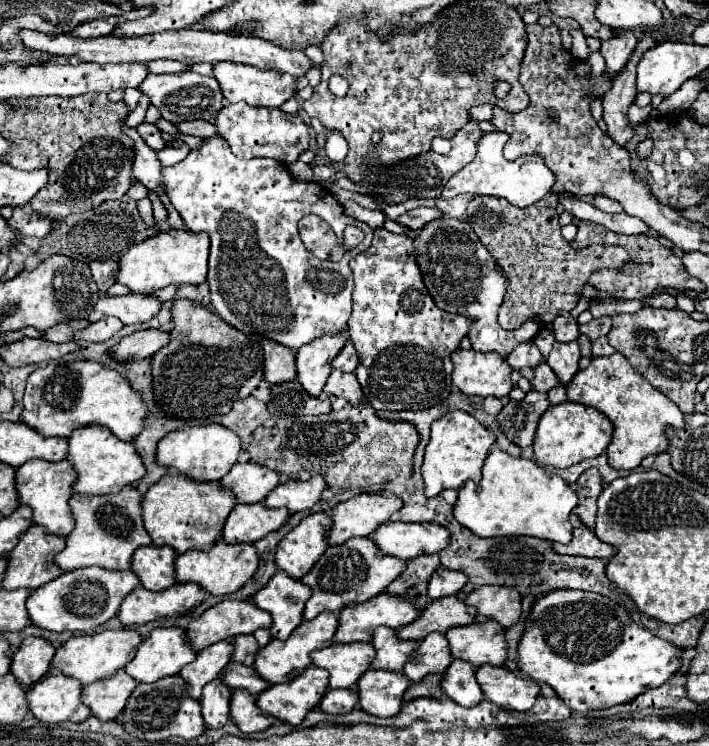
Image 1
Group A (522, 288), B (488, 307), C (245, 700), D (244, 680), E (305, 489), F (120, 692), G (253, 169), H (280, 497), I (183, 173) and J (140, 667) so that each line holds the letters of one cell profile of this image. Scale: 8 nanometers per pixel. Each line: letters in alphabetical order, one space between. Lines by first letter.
A
B
C
D
E H
F
G I
J

